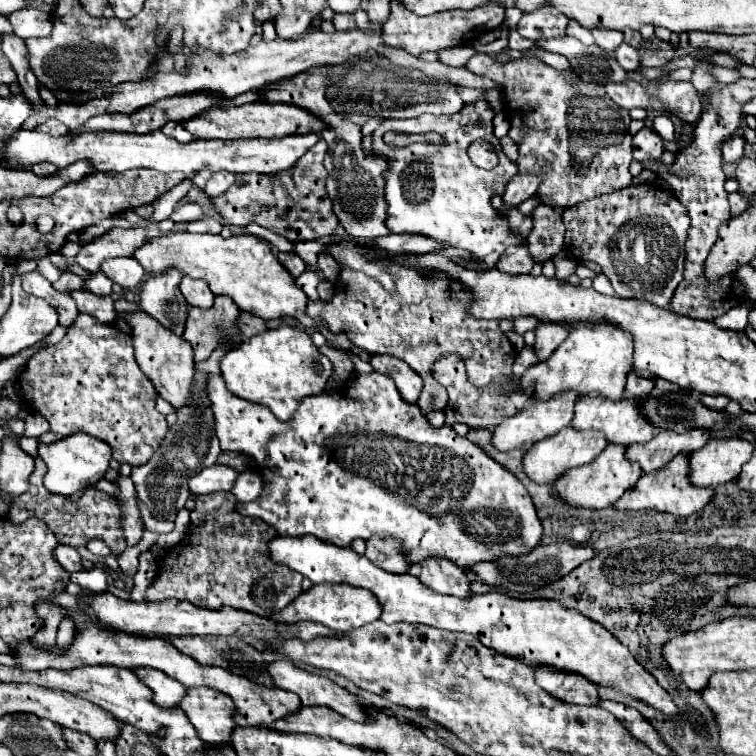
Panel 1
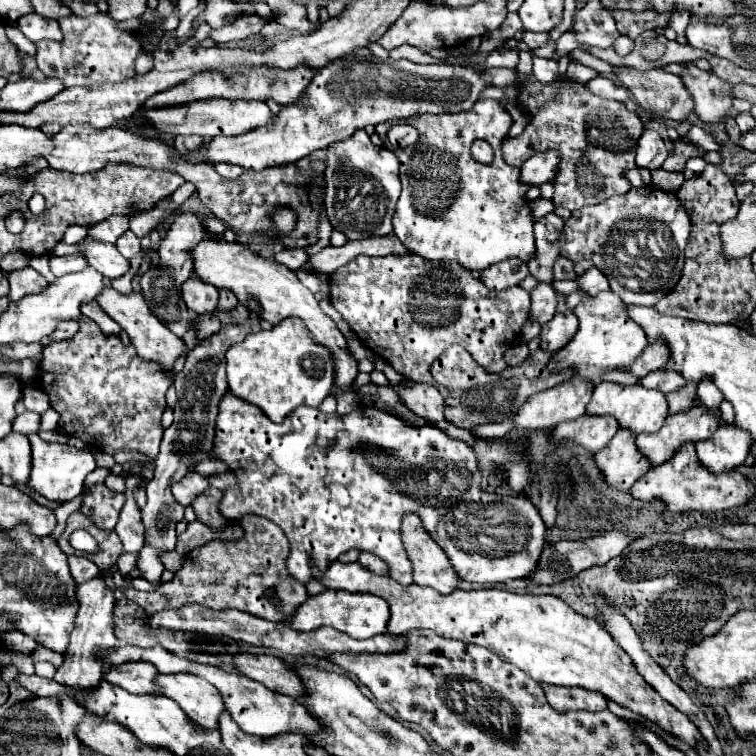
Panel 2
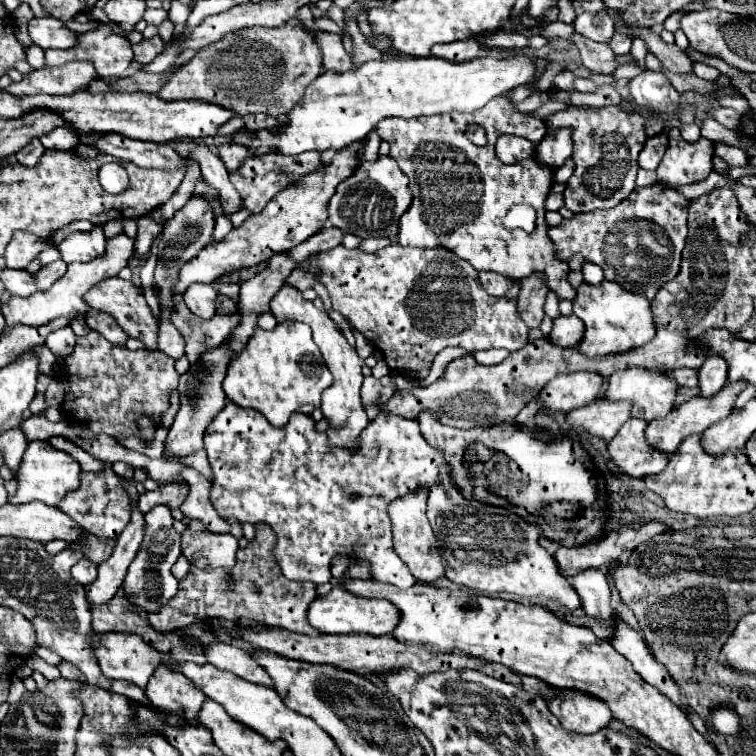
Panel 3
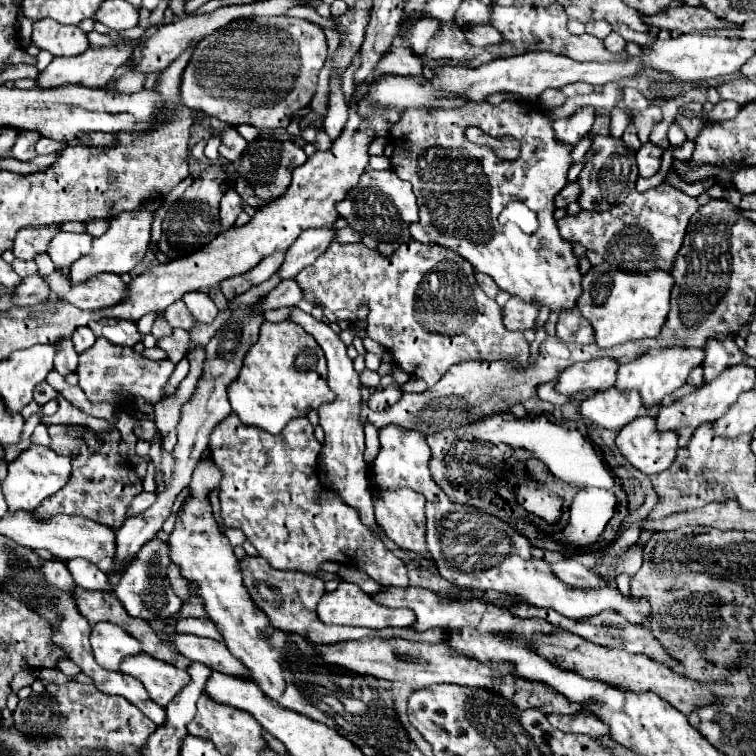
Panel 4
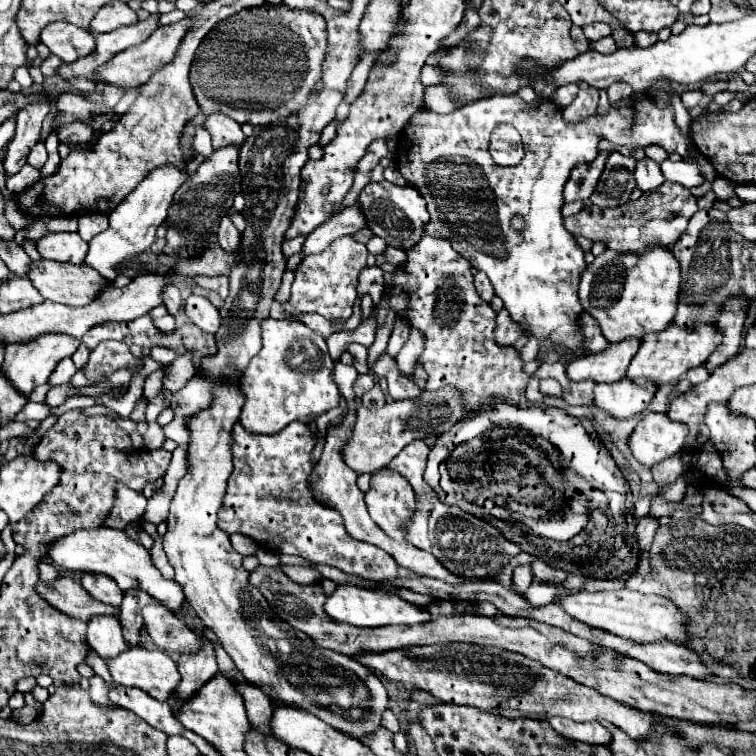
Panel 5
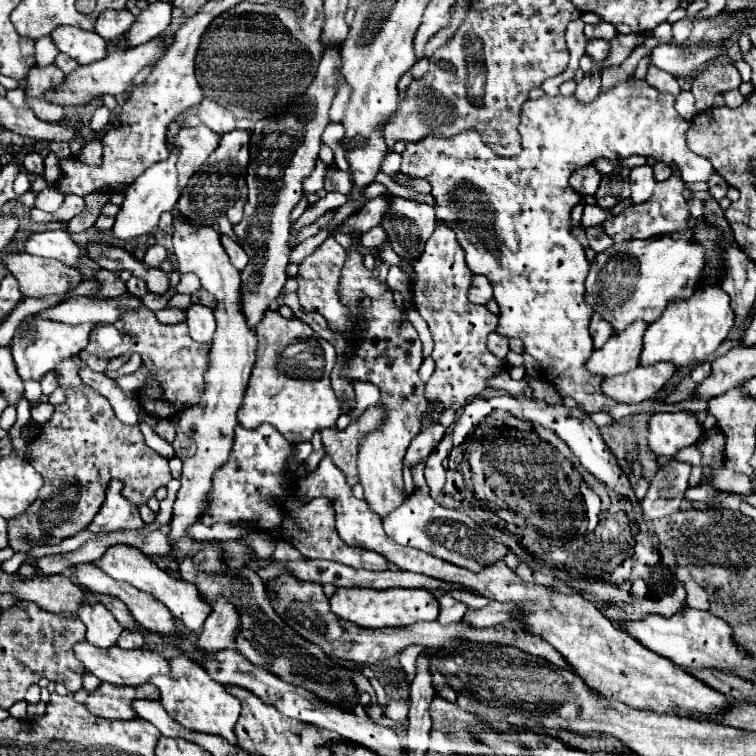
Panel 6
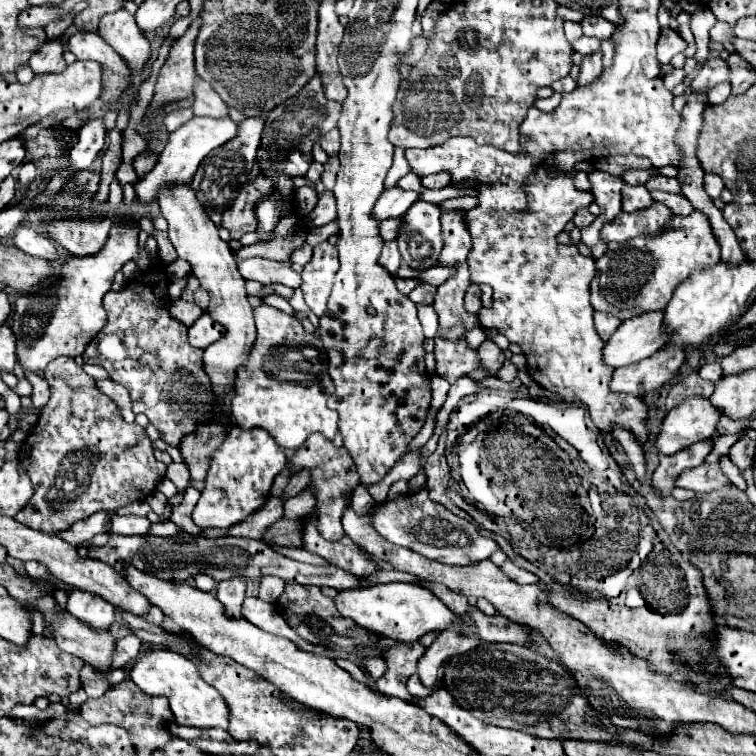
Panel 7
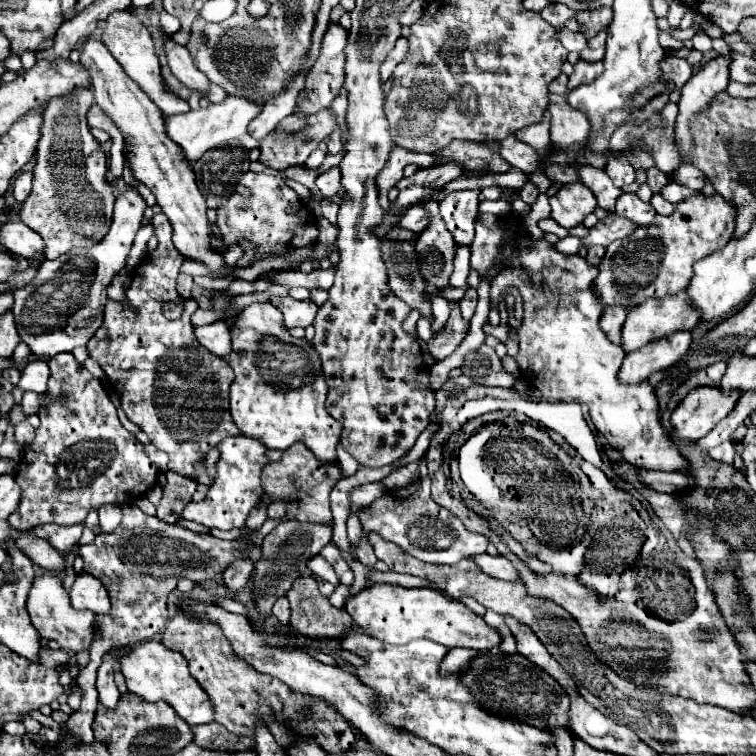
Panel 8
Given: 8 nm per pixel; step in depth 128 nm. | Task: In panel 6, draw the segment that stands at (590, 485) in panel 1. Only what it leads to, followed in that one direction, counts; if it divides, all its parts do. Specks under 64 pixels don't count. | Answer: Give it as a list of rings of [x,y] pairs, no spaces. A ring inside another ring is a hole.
[[[660,412],[648,424],[648,444],[658,456],[676,456],[678,450],[694,446],[702,432],[694,412]]]

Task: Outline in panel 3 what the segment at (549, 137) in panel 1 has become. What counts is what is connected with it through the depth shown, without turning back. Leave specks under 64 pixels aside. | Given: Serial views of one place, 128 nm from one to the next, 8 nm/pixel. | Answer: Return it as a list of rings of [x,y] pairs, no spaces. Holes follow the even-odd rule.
[[[570,106],[564,112],[556,112],[556,114],[548,116],[546,126],[548,126],[548,132],[552,132],[554,128],[560,128],[560,126],[572,126],[574,128],[574,154],[572,154],[572,158],[576,162],[576,170],[574,170],[574,174],[568,180],[568,186],[564,190],[566,208],[570,208],[572,212],[608,210],[624,198],[622,192],[630,194],[634,190],[634,178],[638,172],[636,158],[638,158],[638,154],[646,142],[644,118],[640,114],[626,114],[618,106],[604,106],[604,108],[592,108],[590,106],[586,110],[580,110],[578,106]],[[500,136],[496,142],[496,154],[502,162],[518,162],[532,156],[532,142],[516,136]]]

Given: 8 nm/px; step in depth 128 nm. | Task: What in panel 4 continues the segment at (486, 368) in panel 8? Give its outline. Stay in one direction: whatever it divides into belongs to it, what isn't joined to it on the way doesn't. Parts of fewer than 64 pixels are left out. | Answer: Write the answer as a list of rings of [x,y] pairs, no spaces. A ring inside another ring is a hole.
[[[510,298],[504,308],[504,326],[508,326],[508,330],[528,330],[534,326],[536,316],[538,316],[538,306],[536,304],[526,304],[520,298]]]

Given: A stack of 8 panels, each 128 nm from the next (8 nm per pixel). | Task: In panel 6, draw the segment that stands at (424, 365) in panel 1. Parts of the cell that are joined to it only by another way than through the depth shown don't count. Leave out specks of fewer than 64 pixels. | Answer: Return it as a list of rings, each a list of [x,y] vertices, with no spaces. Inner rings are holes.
[[[438,226],[426,242],[424,254],[414,262],[414,306],[428,322],[434,338],[432,358],[436,362],[436,370],[426,384],[424,396],[430,402],[440,400],[446,408],[454,410],[464,408],[470,398],[486,390],[488,378],[502,370],[500,360],[486,348],[486,338],[494,332],[498,316],[486,306],[478,306],[468,300],[470,282],[472,272],[464,262],[464,250],[458,246],[456,234],[452,234],[448,226]],[[334,236],[326,238],[310,256],[304,258],[304,262],[300,264],[298,270],[298,298],[302,308],[306,310],[314,310],[318,314],[322,314],[330,328],[336,330],[346,330],[350,326],[350,318],[348,318],[348,308],[342,306],[340,298],[338,298],[338,284],[340,284],[340,270],[344,266],[344,258],[346,258],[346,250],[334,240]]]

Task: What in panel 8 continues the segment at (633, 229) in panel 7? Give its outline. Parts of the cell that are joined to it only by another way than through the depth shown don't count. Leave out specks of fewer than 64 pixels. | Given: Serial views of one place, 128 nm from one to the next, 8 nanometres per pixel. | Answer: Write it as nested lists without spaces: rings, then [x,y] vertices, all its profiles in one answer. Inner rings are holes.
[[[610,214],[604,220],[600,220],[594,228],[590,228],[590,234],[586,238],[582,238],[582,244],[586,248],[590,246],[608,246],[618,238],[626,238],[628,234],[632,234],[636,228],[636,224],[632,224],[628,218]]]

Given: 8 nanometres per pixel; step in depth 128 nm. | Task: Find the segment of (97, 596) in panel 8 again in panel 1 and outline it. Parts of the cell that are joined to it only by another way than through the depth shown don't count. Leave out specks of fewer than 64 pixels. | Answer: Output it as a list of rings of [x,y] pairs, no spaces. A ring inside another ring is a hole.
[[[132,670],[132,672],[154,692],[154,700],[160,708],[178,706],[186,694],[186,688],[180,682],[176,682],[174,678],[168,678],[160,670]]]

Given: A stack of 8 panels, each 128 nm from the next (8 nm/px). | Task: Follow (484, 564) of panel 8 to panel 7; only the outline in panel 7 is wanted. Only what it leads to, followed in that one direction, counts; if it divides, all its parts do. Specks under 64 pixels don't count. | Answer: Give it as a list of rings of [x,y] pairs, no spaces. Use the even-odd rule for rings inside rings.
[[[506,560],[506,562],[500,566],[500,570],[504,570],[504,574],[508,574],[508,578],[512,578],[512,580],[518,582],[518,584],[536,584],[536,582],[538,582],[538,578],[536,578],[534,574],[530,574],[528,570],[516,568],[510,560]]]

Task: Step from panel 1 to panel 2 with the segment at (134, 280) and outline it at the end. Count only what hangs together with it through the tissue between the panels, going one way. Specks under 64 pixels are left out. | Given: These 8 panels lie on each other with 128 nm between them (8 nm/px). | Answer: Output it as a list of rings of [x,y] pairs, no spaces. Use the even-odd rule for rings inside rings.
[[[84,238],[78,242],[78,252],[86,258],[86,262],[96,268],[102,276],[114,280],[130,270],[130,262],[116,250],[110,242],[100,242],[94,238]]]

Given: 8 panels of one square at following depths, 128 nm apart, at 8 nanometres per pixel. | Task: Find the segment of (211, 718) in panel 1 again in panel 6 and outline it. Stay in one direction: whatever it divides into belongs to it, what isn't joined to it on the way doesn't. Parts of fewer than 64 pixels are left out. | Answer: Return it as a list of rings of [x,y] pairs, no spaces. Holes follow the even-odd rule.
[[[88,640],[78,642],[76,650],[74,650],[76,658],[86,666],[86,670],[90,670],[94,676],[98,676],[104,682],[112,682],[112,684],[126,684],[126,686],[136,686],[136,684],[144,684],[150,676],[156,674],[168,674],[170,666],[168,660],[164,660],[158,652],[152,650],[122,650],[118,646],[112,646],[112,650],[100,650],[96,646],[92,646]]]

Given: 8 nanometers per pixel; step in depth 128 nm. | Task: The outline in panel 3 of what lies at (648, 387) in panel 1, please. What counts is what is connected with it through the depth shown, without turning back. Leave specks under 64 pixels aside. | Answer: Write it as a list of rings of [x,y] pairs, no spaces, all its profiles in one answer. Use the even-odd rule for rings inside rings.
[[[692,368],[672,370],[672,376],[678,380],[680,386],[698,386],[698,372]]]

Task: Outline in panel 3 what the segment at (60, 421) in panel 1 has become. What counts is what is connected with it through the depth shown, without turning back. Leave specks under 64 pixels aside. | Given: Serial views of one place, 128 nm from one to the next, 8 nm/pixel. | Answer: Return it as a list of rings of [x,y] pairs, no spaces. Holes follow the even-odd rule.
[[[94,330],[84,336],[76,338],[74,354],[68,356],[60,366],[60,376],[70,382],[68,394],[64,398],[64,414],[72,420],[78,420],[86,424],[92,432],[104,432],[110,436],[116,434],[132,434],[138,438],[152,440],[156,428],[160,426],[160,414],[170,406],[168,398],[170,392],[178,386],[178,372],[174,370],[174,360],[162,352],[146,352],[146,350],[128,350],[126,346],[112,346],[102,334],[96,334]]]

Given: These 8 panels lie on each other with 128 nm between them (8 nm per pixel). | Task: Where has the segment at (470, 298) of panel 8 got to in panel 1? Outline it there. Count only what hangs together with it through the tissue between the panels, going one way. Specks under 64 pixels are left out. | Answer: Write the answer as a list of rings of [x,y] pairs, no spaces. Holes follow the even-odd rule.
[[[522,244],[522,246],[510,246],[494,268],[504,270],[504,274],[528,274],[532,266],[534,266],[532,256],[528,254],[528,248]]]

